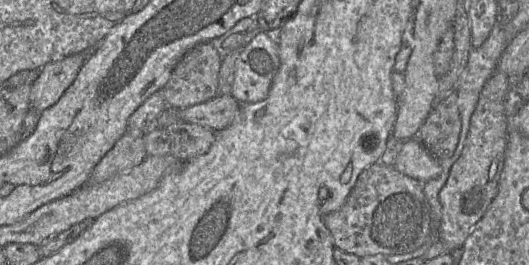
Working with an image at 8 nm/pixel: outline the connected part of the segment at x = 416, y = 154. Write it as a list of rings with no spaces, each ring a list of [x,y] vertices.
[[[416,137],[403,141],[402,148],[392,167],[422,183],[439,177],[442,172],[440,162]]]

